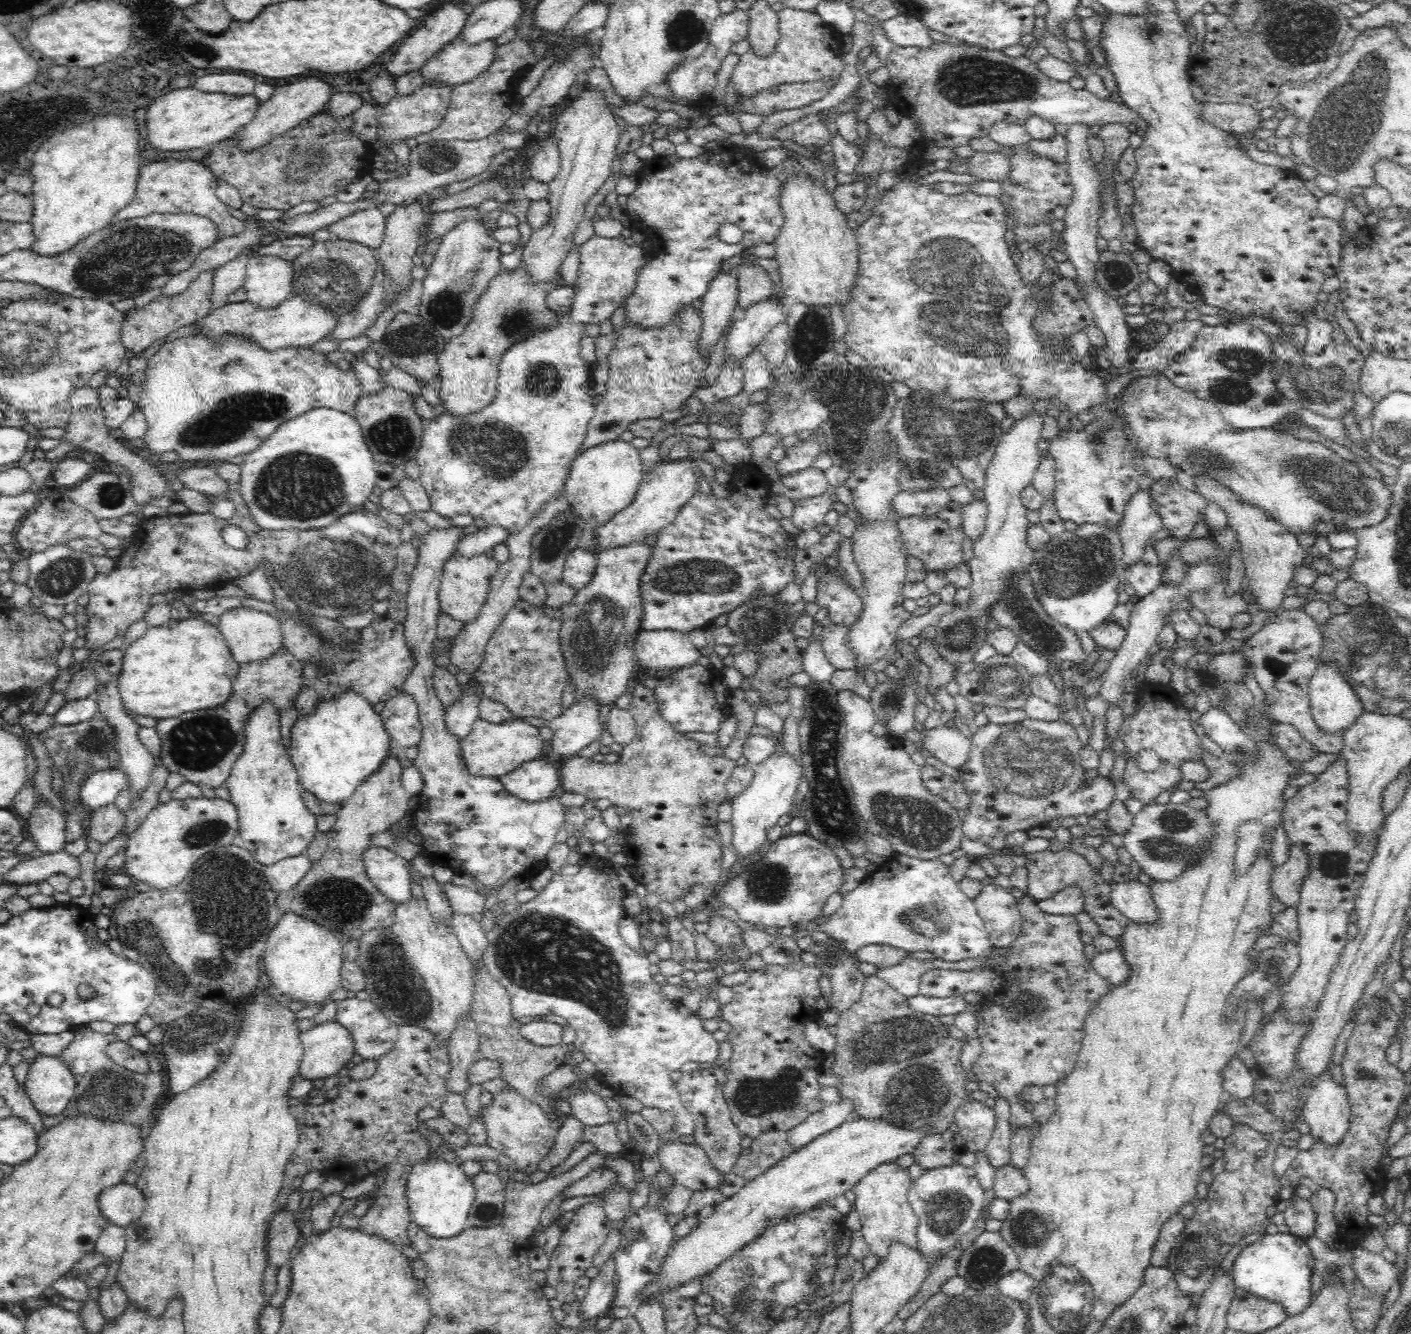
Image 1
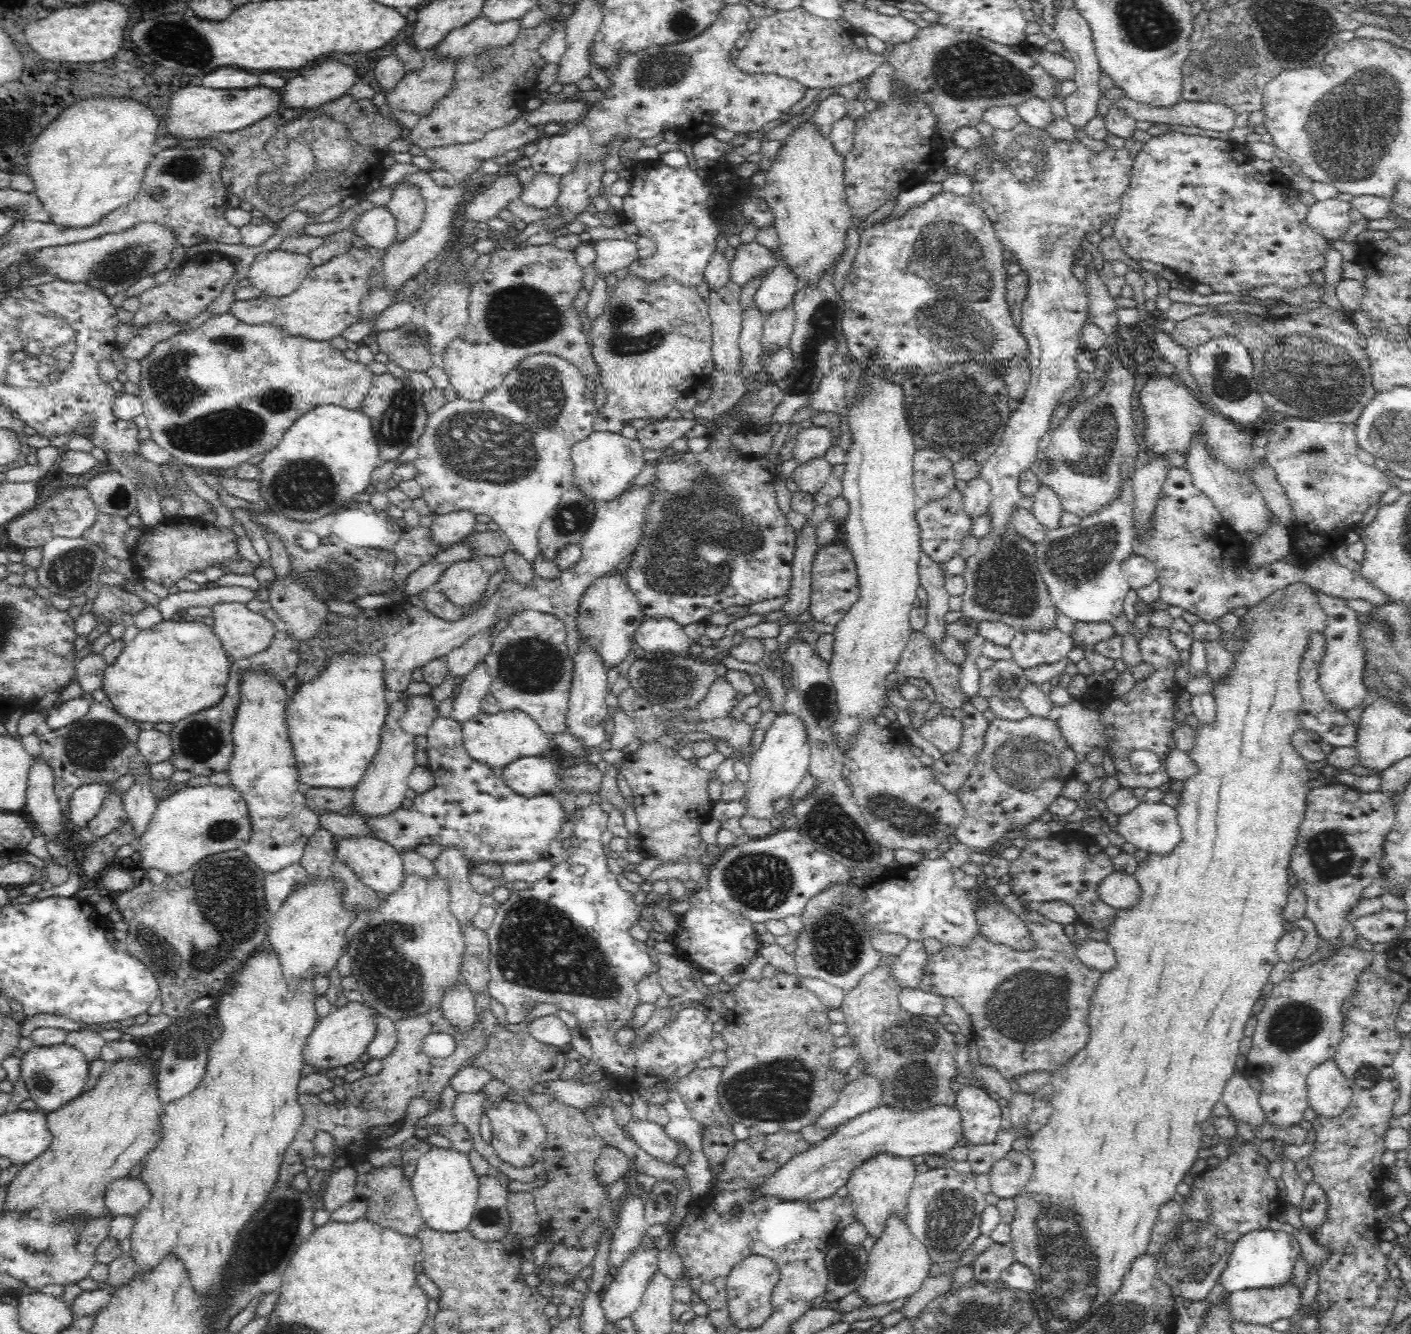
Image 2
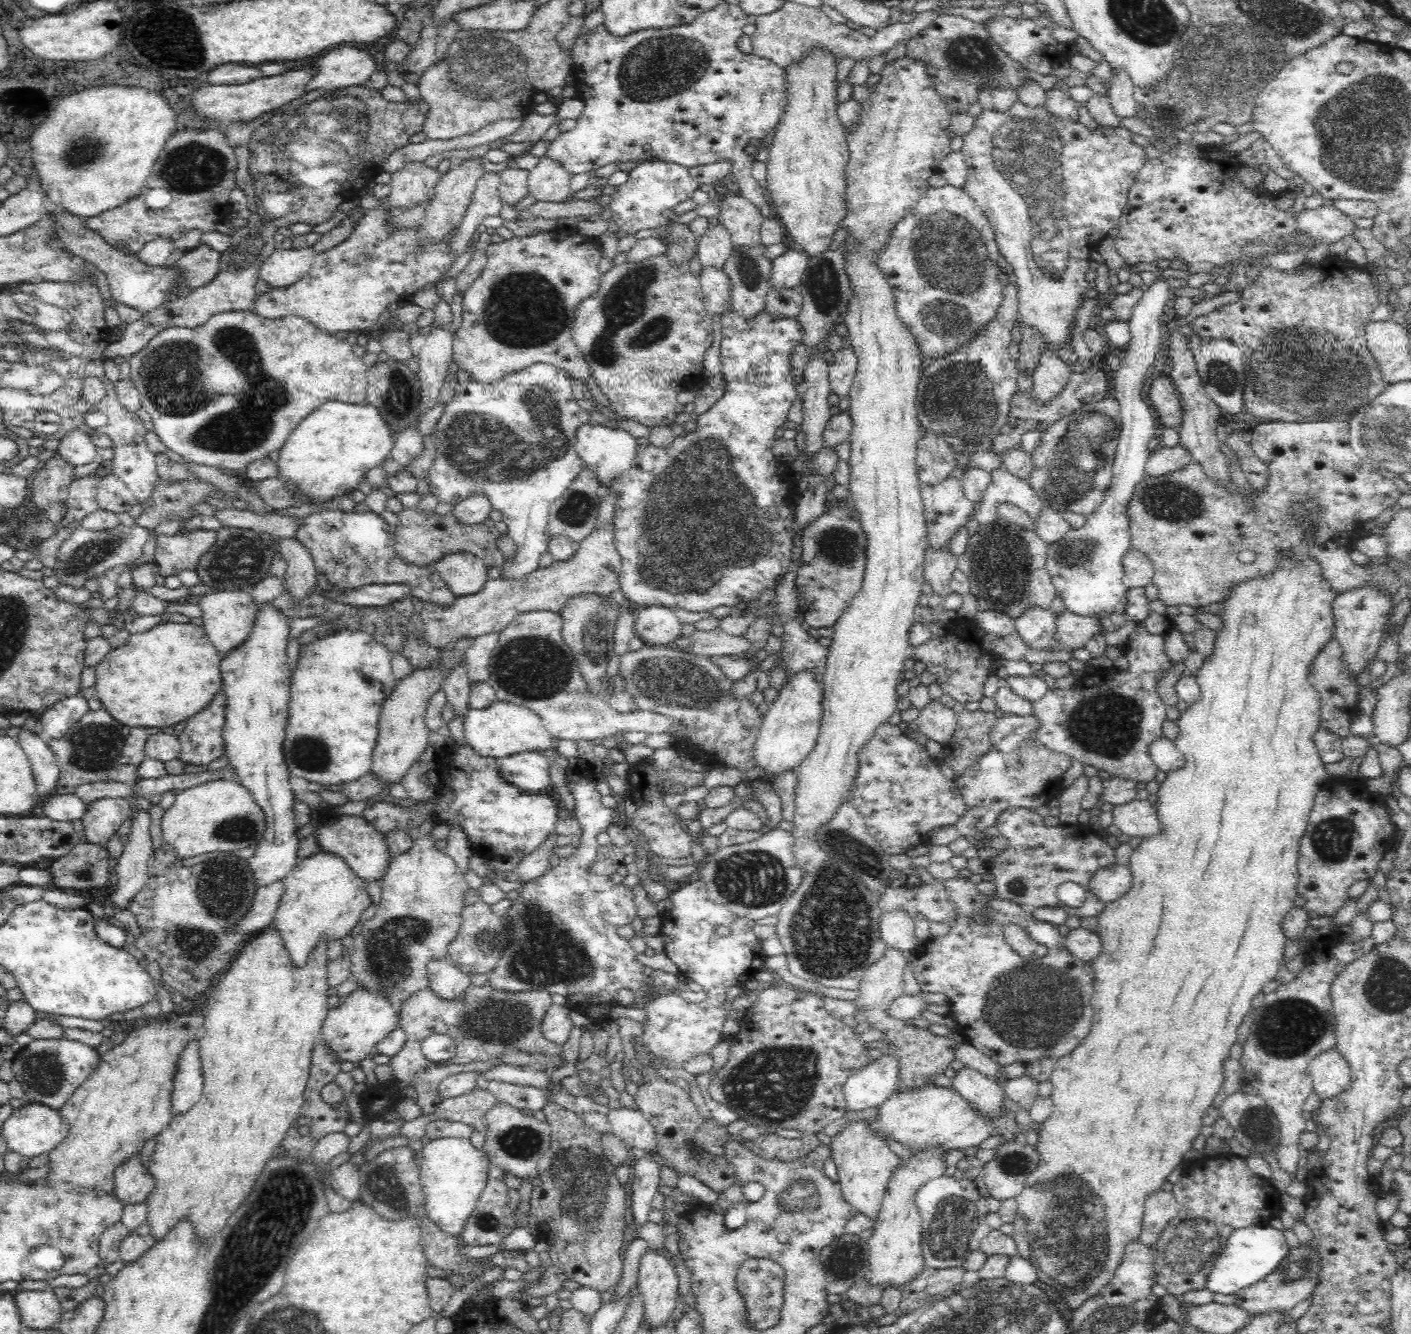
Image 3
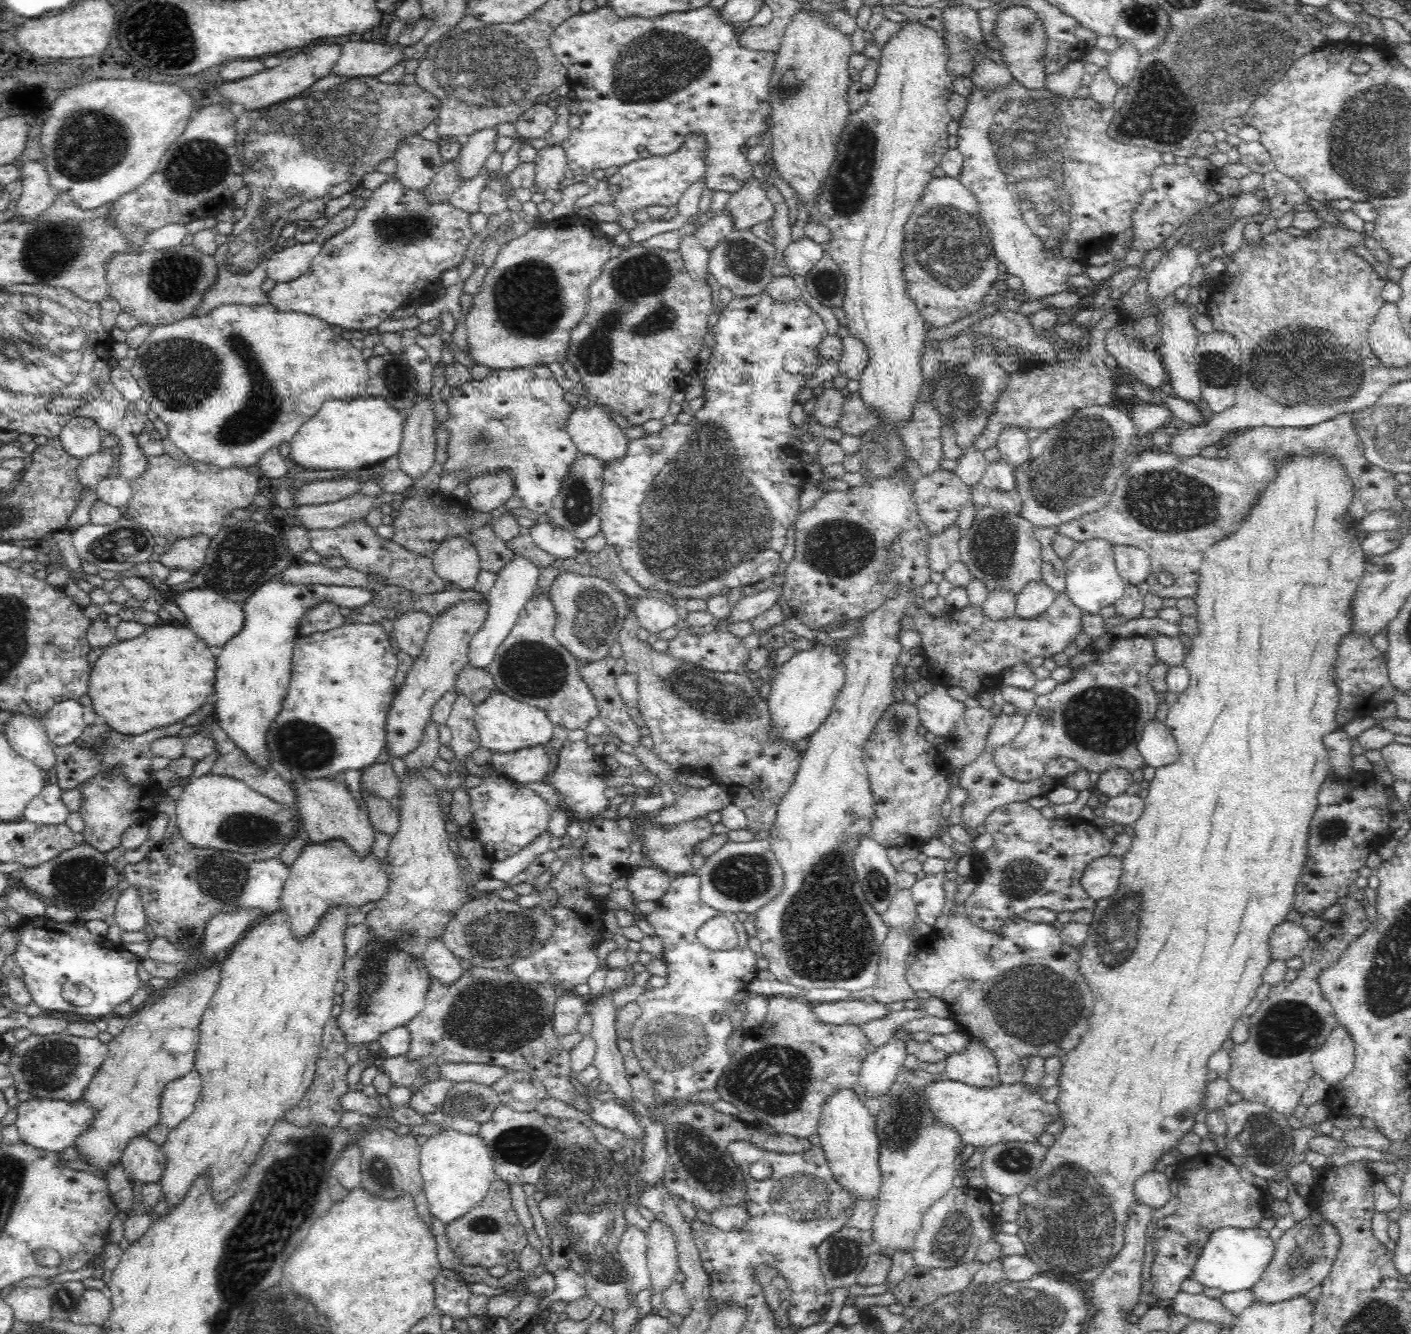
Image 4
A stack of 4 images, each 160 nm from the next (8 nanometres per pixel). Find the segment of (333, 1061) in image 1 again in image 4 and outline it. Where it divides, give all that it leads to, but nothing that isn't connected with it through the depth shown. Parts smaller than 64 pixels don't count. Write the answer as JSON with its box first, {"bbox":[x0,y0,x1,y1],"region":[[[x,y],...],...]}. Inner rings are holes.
{"bbox":[337,937,431,1047],"region":[[[374,937],[368,938],[354,956],[345,960],[342,981],[345,991],[341,994],[343,1003],[337,1026],[348,1044],[361,1047],[366,1042],[375,1045],[382,1034],[405,1026],[423,1009],[431,976],[423,957],[413,958],[404,948]]]}

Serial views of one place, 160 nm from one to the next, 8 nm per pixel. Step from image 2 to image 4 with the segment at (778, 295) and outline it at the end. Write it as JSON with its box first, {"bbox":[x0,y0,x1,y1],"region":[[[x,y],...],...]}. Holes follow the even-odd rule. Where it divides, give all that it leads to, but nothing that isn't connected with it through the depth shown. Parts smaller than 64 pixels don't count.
{"bbox":[784,237,826,276],"region":[[[808,237],[799,238],[784,250],[784,265],[792,272],[805,276],[824,258],[826,253],[822,244],[814,242]]]}

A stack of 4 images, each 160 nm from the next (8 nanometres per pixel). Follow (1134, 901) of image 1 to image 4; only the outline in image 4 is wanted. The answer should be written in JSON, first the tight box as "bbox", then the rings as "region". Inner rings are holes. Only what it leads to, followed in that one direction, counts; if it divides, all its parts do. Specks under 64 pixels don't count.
{"bbox":[1080,856,1122,900],"region":[[[1098,856],[1085,868],[1080,878],[1080,884],[1086,895],[1092,900],[1100,900],[1112,896],[1118,886],[1118,878],[1122,874],[1122,859],[1120,856]]]}

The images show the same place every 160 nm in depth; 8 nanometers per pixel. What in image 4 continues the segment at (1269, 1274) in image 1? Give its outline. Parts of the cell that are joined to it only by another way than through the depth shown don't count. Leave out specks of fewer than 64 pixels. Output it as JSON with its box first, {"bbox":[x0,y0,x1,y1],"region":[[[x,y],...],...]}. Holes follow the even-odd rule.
{"bbox":[1190,1227,1274,1293],"region":[[[1238,1227],[1218,1228],[1206,1238],[1190,1278],[1206,1288],[1220,1288],[1225,1293],[1246,1290],[1258,1283],[1271,1262],[1274,1241],[1260,1227],[1243,1229]]]}

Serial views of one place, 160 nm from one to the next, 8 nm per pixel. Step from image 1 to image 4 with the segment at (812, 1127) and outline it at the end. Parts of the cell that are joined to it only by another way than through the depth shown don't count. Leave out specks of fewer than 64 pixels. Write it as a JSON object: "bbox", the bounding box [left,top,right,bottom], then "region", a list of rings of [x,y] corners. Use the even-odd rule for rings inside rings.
{"bbox":[852,1027,912,1100],"region":[[[902,1027],[894,1030],[885,1045],[878,1047],[865,1058],[856,1086],[852,1088],[858,1097],[863,1100],[866,1094],[880,1097],[886,1092],[886,1088],[890,1088],[898,1070],[903,1066],[907,1044],[912,1040],[911,1034],[912,1032]]]}

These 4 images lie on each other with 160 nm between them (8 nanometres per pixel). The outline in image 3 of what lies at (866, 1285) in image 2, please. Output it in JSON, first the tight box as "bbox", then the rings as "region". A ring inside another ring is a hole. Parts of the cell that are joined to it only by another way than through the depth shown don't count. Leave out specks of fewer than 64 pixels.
{"bbox":[867,1147,946,1287],"region":[[[931,1147],[924,1151],[914,1152],[903,1160],[903,1164],[895,1169],[887,1186],[881,1203],[881,1210],[874,1220],[872,1234],[867,1243],[870,1251],[870,1270],[868,1278],[870,1285],[876,1287],[904,1287],[925,1268],[922,1256],[921,1234],[923,1223],[919,1216],[918,1205],[915,1204],[916,1192],[930,1180],[946,1176],[946,1148]]]}

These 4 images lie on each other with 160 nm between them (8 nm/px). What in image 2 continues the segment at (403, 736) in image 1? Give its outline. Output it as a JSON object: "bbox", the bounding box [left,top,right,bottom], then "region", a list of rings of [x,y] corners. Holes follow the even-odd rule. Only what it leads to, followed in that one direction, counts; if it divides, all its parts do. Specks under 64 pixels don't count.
{"bbox":[400,694,437,735],"region":[[[431,694],[428,696],[411,696],[407,705],[408,710],[400,720],[400,727],[412,735],[427,735],[430,725],[434,724],[437,711],[436,700]]]}

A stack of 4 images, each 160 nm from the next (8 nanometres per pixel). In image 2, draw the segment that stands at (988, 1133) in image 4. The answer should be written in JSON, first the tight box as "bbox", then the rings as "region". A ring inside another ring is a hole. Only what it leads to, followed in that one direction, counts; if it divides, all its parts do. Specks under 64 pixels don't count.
{"bbox":[759,1103,966,1203],"region":[[[882,1103],[842,1124],[830,1138],[816,1144],[812,1150],[804,1154],[798,1153],[798,1156],[786,1161],[780,1170],[775,1170],[764,1179],[759,1196],[802,1203],[823,1200],[832,1197],[840,1187],[845,1186],[851,1173],[873,1157],[885,1153],[906,1159],[920,1155],[946,1156],[964,1142],[966,1137],[962,1129],[961,1114],[956,1106],[934,1104],[930,1108],[912,1112]]]}

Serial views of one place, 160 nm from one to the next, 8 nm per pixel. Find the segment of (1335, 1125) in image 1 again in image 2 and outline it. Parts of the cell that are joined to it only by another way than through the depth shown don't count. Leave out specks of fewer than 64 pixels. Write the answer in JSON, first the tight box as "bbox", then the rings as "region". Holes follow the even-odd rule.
{"bbox":[1307,1058,1353,1116],"region":[[[1333,1058],[1314,1066],[1307,1076],[1309,1107],[1316,1115],[1341,1116],[1353,1095],[1349,1084]]]}

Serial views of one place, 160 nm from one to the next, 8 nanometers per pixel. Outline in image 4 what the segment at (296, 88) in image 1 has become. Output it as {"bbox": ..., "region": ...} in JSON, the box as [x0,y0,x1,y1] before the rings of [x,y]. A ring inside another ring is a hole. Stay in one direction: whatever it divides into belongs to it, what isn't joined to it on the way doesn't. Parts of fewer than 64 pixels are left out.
{"bbox":[331,39,406,77],"region":[[[362,39],[360,41],[348,41],[347,43],[344,43],[341,46],[341,52],[339,54],[338,60],[335,62],[334,68],[331,68],[331,74],[342,75],[342,76],[358,76],[358,77],[376,76],[377,77],[379,74],[386,72],[389,68],[399,65],[400,63],[402,63],[405,60],[405,54],[403,54],[403,52],[405,51],[405,48],[406,48],[406,46],[401,46],[401,44],[399,44],[398,42],[393,43],[393,44],[388,44],[386,41],[384,41],[384,42],[380,42],[380,41],[376,41],[376,40],[366,41],[364,39]]]}

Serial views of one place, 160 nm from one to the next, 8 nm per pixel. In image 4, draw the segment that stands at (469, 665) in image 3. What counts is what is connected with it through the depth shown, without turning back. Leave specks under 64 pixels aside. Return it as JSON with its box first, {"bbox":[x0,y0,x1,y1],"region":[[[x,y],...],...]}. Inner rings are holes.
{"bbox":[444,366,579,668],"region":[[[546,366],[499,369],[484,377],[480,382],[461,382],[447,400],[449,417],[445,425],[449,430],[448,461],[444,468],[454,472],[462,482],[466,474],[483,476],[505,468],[513,478],[513,495],[524,500],[524,508],[538,514],[550,510],[554,496],[560,492],[562,480],[579,451],[572,442],[566,428],[572,404],[562,400],[562,388],[556,383],[552,372]],[[514,556],[500,570],[497,574],[497,580],[486,595],[487,603],[489,604],[487,619],[470,641],[470,665],[476,668],[487,668],[493,662],[496,650],[498,650],[502,641],[512,630],[517,618],[530,600],[532,593],[535,592],[538,577],[539,568],[522,556]]]}

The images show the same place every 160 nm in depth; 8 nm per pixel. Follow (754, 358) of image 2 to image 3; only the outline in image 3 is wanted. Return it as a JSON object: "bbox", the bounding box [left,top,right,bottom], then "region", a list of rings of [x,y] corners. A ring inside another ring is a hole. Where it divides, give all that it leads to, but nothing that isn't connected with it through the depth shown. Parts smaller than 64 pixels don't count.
{"bbox":[720,245,774,319],"region":[[[757,245],[750,249],[736,251],[733,246],[730,256],[726,263],[720,266],[722,272],[728,277],[728,285],[730,285],[730,296],[728,296],[732,311],[738,313],[744,319],[752,319],[756,314],[765,310],[767,294],[771,288],[770,277],[774,260],[770,260],[766,256],[766,246]]]}

